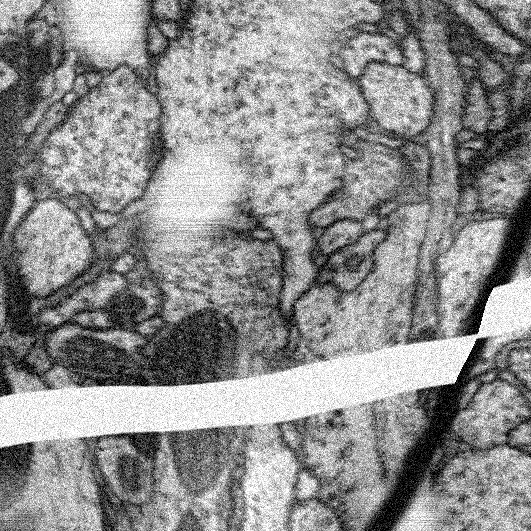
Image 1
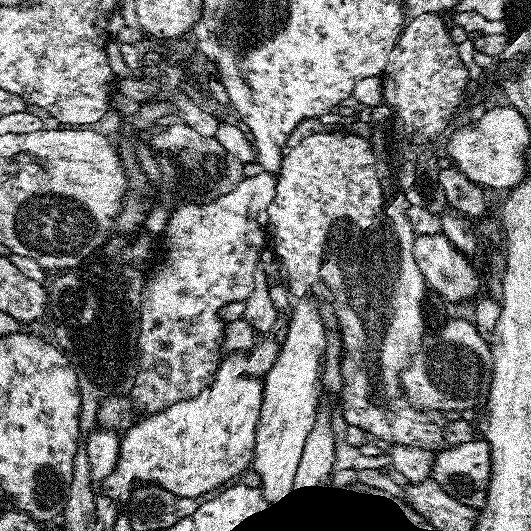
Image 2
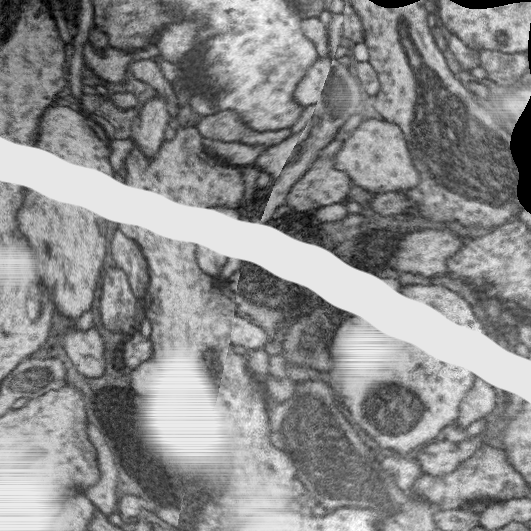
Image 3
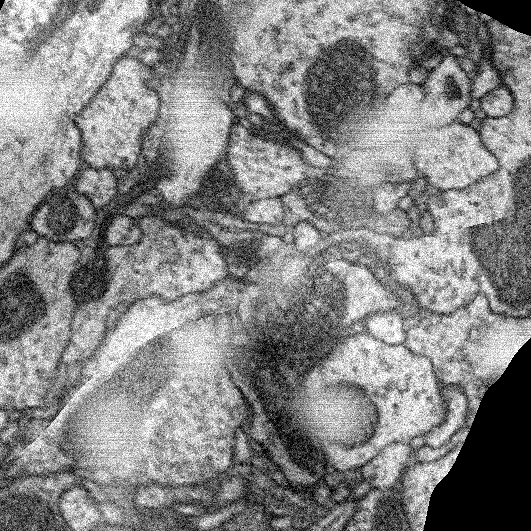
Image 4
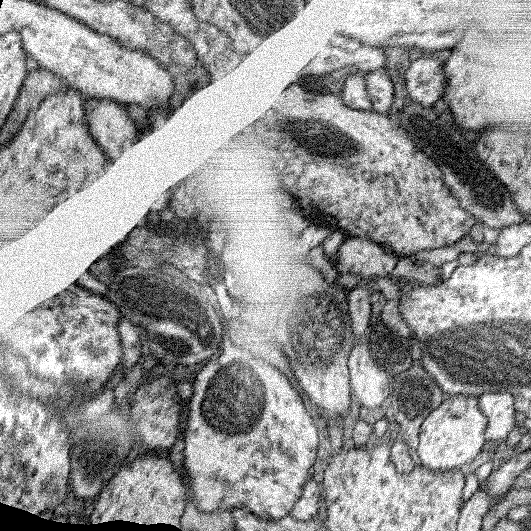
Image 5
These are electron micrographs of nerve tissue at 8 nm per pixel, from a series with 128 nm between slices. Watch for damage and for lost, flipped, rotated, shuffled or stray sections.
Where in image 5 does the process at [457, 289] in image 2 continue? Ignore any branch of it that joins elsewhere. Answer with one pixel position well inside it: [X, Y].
[356, 98]

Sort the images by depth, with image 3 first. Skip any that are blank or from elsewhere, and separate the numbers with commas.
3, 4, 5, 2, 1

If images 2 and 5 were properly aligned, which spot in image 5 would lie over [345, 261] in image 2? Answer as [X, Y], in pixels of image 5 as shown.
[307, 147]

